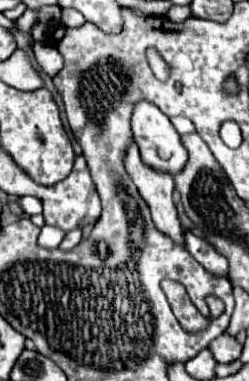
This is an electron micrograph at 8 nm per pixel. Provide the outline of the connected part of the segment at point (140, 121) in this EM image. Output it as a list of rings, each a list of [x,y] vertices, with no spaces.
[[[137,102],[135,110],[133,110],[131,124],[133,124],[135,144],[139,146],[139,152],[141,152],[141,160],[147,166],[153,166],[153,170],[161,170],[161,172],[167,172],[167,174],[173,174],[173,176],[183,170],[183,166],[185,166],[187,158],[189,158],[187,150],[185,150],[185,146],[181,142],[181,136],[173,128],[171,120],[155,104]]]

